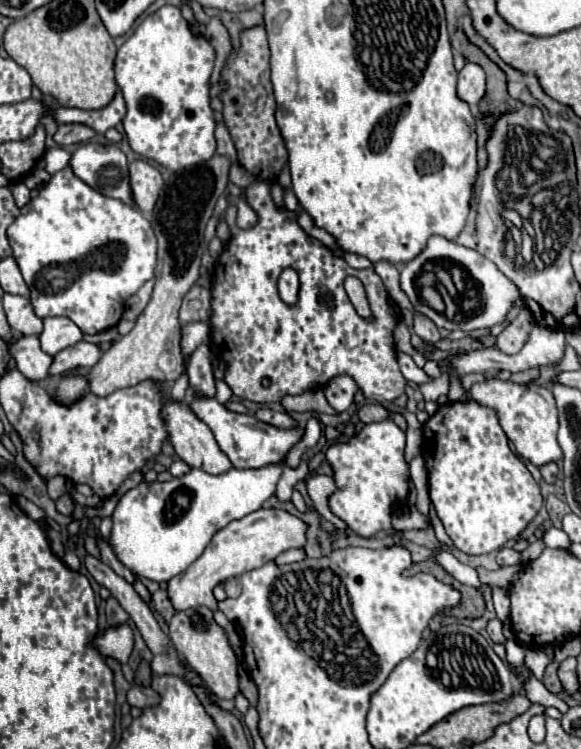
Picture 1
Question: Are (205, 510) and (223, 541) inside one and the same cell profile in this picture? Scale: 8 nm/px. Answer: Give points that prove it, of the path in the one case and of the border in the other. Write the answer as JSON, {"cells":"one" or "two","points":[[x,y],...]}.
{"cells":"two","points":[[180,574],[202,555],[214,534],[217,534],[222,528],[226,528],[230,522],[245,518],[248,514],[263,508]]}

